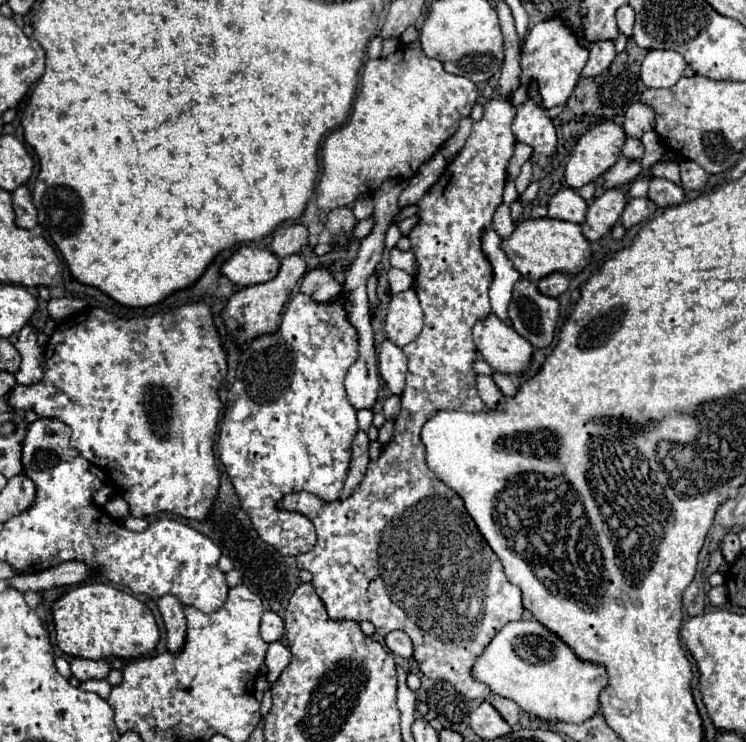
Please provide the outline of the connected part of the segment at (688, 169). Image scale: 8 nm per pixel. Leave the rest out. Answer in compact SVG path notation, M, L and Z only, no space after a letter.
M683 161L679 167L681 167L681 185L683 185L685 191L689 191L689 189L703 189L705 187L709 175L697 163Z

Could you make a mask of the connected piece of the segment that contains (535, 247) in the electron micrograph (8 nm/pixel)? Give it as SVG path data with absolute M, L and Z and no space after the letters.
M549 217L519 221L515 231L501 241L501 249L511 259L513 267L521 273L521 277L527 277L529 281L539 281L541 277L555 271L577 273L591 259L589 241L583 237L581 225Z

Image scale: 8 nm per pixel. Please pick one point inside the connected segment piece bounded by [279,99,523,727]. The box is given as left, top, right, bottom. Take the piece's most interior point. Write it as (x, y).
(401, 552)

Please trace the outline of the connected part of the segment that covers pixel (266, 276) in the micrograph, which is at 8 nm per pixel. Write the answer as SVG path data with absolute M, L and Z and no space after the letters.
M255 245L239 247L221 265L221 275L225 275L231 283L239 287L265 283L273 279L277 271L279 271L279 259L271 251L259 249Z

